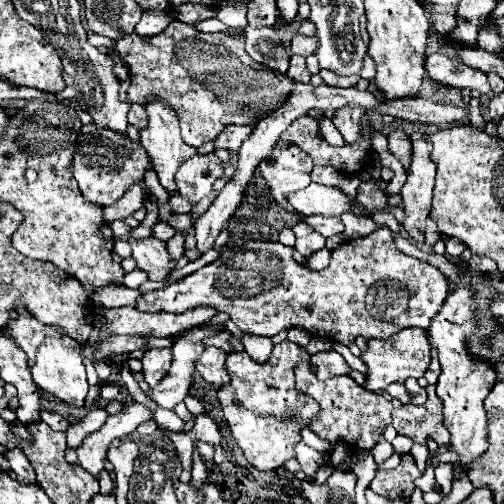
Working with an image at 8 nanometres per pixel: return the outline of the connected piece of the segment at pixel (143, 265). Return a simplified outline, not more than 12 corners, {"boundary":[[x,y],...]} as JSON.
{"boundary":[[149,236],[129,246],[149,280],[165,280],[175,264],[165,242]]}

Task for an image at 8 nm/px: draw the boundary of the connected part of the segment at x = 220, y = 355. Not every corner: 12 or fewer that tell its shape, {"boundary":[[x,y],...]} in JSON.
{"boundary":[[207,346],[197,358],[197,372],[215,386],[231,376],[225,368],[227,352]]}

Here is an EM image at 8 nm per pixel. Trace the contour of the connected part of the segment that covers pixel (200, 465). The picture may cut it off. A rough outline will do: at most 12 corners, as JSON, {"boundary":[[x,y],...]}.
{"boundary":[[193,450],[191,486],[201,490],[209,484],[207,464]]}

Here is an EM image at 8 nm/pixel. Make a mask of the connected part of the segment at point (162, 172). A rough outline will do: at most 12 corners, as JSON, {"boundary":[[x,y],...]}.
{"boundary":[[147,96],[141,144],[161,186],[175,194],[181,160],[197,154],[179,134],[179,118]]}

